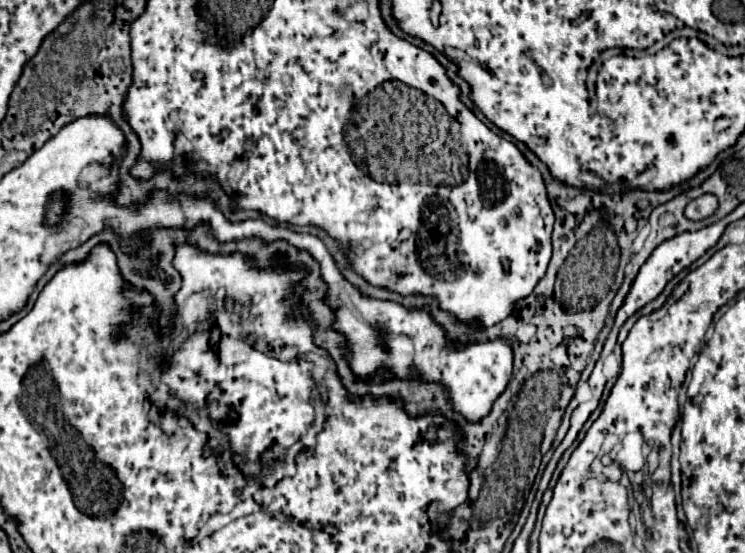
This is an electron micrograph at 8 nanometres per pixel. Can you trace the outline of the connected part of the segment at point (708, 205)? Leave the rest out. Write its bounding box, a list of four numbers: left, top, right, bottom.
[685,194,719,220]

